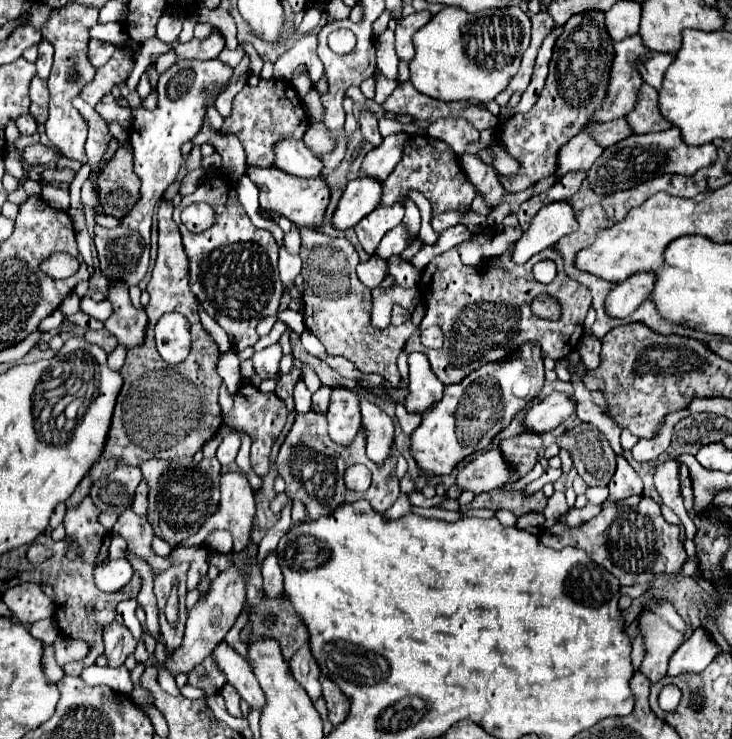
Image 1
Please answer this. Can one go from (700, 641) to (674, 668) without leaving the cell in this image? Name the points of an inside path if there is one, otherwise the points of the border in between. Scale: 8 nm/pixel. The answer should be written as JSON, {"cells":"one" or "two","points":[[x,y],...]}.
{"cells":"one","points":[[691,658]]}

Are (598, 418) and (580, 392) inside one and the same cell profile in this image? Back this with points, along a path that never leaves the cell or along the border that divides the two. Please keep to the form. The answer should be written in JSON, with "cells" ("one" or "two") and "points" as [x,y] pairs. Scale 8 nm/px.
{"cells":"one","points":[[588,406]]}

